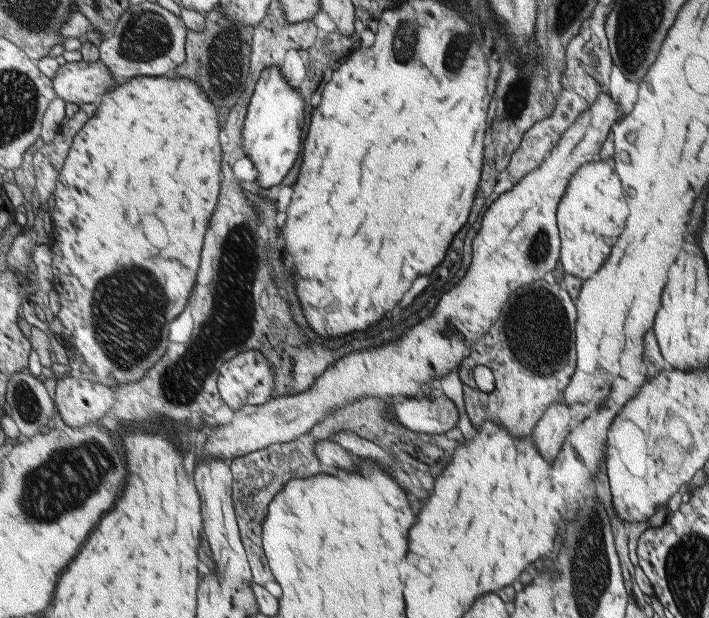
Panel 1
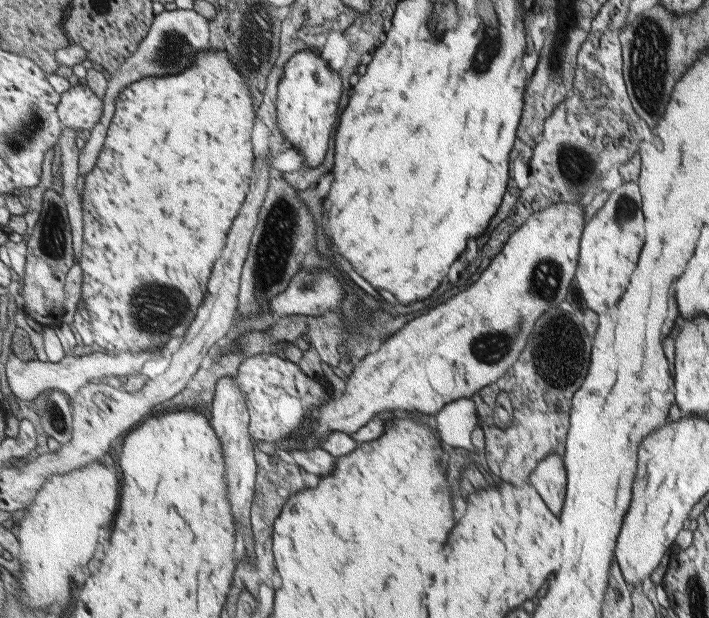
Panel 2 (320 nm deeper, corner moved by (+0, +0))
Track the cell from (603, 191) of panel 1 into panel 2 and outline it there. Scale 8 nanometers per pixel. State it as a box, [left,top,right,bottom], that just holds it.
[575,181,645,315]

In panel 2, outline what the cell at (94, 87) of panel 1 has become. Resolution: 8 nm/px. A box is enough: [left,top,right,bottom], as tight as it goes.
[59,84,104,130]

